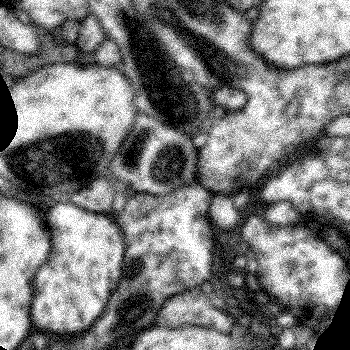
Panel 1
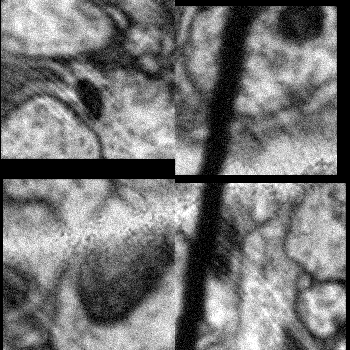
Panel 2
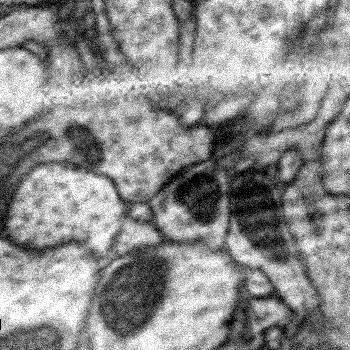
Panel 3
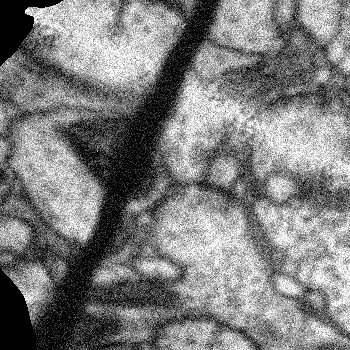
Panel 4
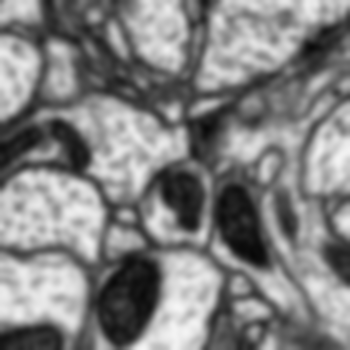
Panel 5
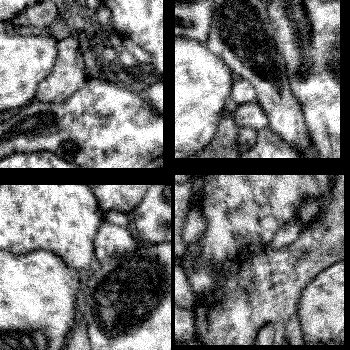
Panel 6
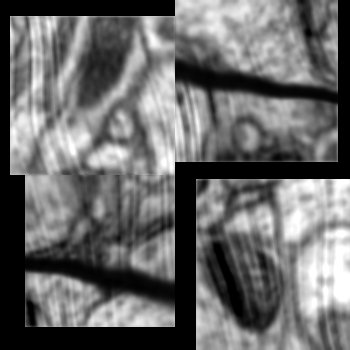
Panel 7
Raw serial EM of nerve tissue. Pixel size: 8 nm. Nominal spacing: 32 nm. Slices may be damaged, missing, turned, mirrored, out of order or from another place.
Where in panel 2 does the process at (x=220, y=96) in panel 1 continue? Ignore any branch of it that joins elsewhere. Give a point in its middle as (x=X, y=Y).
(x=265, y=206)

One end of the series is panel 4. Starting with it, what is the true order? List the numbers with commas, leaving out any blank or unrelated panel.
4, 1, 6, 7, 5, 3, 2

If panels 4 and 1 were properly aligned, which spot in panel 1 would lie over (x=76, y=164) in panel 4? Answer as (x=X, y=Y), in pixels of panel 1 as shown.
(x=34, y=134)

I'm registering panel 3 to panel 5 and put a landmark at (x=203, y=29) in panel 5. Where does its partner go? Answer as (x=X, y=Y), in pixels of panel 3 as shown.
(x=192, y=28)

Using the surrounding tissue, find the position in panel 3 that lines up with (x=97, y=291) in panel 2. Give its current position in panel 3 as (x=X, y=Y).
(x=118, y=312)

